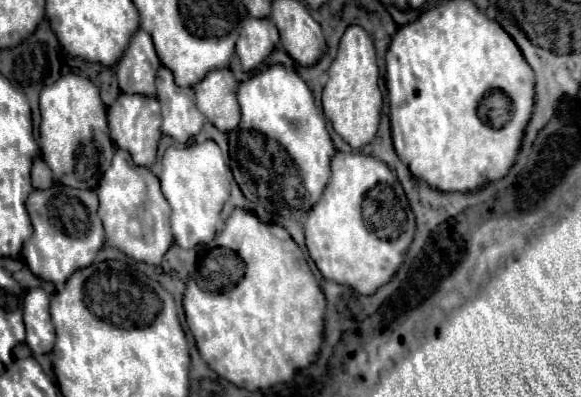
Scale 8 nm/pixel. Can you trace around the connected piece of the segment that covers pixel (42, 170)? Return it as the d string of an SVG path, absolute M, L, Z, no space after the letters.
M36 158L32 164L32 186L38 190L46 190L52 186L52 174L50 168L42 158Z

